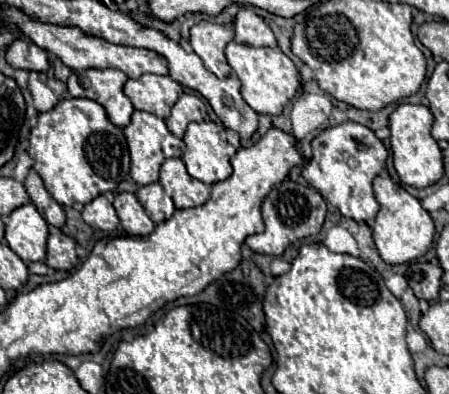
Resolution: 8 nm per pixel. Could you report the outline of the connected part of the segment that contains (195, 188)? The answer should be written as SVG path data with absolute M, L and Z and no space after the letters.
M168 158L160 166L160 184L174 200L176 208L202 206L210 198L210 186L194 180L182 162L182 158Z

